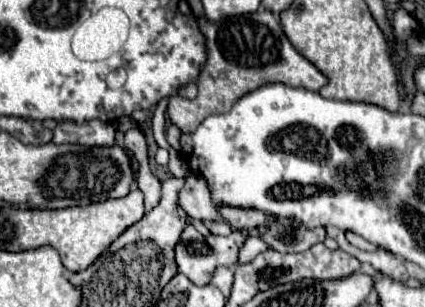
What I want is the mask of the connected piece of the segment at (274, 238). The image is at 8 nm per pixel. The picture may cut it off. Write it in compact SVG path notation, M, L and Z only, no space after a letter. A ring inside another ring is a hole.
M268 216L264 226L260 228L260 238L268 244L268 248L276 252L304 252L316 242L322 242L324 236L326 230L322 226L306 230L306 226L290 222L290 218Z

